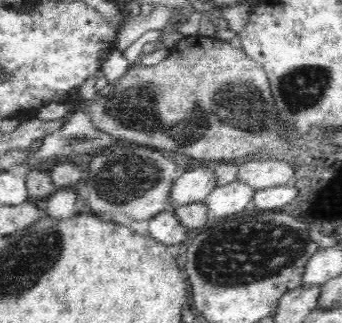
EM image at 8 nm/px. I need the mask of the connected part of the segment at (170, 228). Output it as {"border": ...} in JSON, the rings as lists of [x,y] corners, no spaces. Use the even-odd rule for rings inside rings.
{"border":[[[172,210],[162,212],[148,220],[148,233],[166,246],[185,243],[192,235],[192,232],[180,224]]]}

